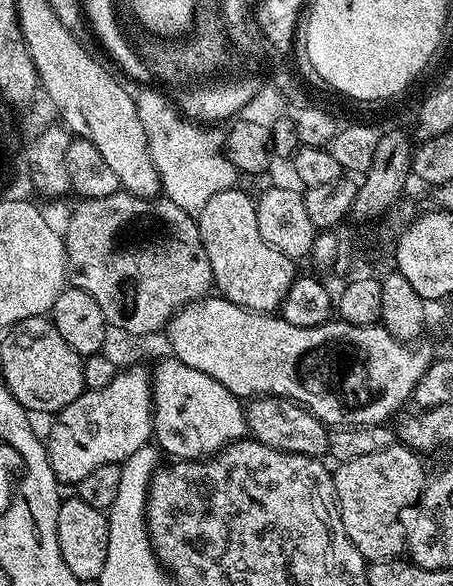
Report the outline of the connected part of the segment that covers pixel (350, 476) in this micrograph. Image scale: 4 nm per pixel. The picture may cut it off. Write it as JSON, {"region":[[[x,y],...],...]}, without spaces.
{"region":[[[394,444],[391,448],[383,448],[383,452],[371,452],[368,456],[359,456],[356,460],[347,460],[340,463],[333,470],[333,483],[335,484],[335,492],[337,493],[337,510],[341,514],[341,523],[347,532],[347,536],[351,540],[351,544],[355,544],[355,548],[359,548],[359,552],[365,557],[366,563],[386,562],[389,558],[401,558],[407,550],[407,522],[401,517],[404,516],[405,510],[412,511],[414,507],[422,501],[427,485],[427,473],[425,474],[425,466],[420,462],[418,451],[410,450],[404,444]]]}

